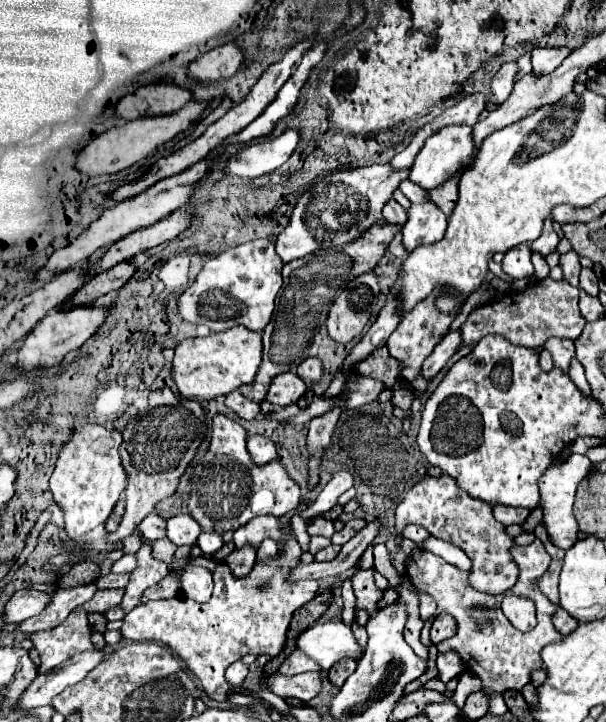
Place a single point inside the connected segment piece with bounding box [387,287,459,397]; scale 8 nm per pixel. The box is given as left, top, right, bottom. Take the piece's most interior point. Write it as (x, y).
(423, 327)

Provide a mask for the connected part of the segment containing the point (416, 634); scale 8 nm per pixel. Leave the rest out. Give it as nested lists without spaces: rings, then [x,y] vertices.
[[[409,593],[409,597],[405,599],[405,607],[407,607],[407,622],[405,629],[403,629],[405,641],[407,641],[418,657],[427,661],[429,659],[429,650],[420,641],[423,621],[419,617],[419,597],[415,593]]]

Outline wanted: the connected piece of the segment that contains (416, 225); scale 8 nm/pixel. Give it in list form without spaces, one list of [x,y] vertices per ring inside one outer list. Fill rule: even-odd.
[[[405,179],[399,189],[411,201],[411,207],[407,211],[409,219],[403,227],[405,249],[413,251],[419,245],[441,241],[447,229],[447,217],[429,199],[429,193],[409,179]]]

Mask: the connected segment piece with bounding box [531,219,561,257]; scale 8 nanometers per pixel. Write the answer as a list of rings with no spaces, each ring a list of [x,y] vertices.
[[[547,219],[547,221],[545,221],[545,227],[543,227],[541,237],[539,237],[537,241],[533,241],[533,243],[531,243],[531,249],[533,249],[533,251],[537,251],[537,253],[541,253],[543,257],[547,257],[549,253],[553,253],[553,251],[557,249],[559,241],[561,241],[561,237],[555,233],[555,229],[553,229],[553,221],[551,221],[551,219]]]

